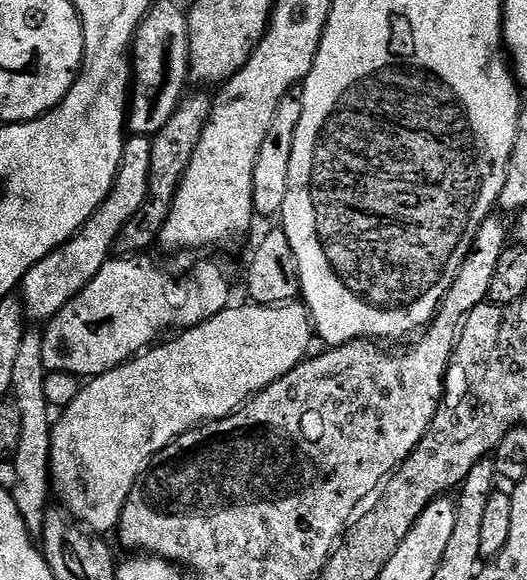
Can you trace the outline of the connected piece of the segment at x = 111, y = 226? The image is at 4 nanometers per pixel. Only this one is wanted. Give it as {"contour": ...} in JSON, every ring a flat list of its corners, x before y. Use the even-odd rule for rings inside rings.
{"contour":[[131,134,123,143,121,164,117,168,117,176,113,180,113,188,109,196,89,216,89,220,71,237,61,244,45,260,33,264,21,283,21,301,26,317,35,324,46,324,51,321,77,292,101,272,101,268,112,257,117,236,121,236,121,228,141,212,149,194,149,164,153,160,153,144,146,134]]}

